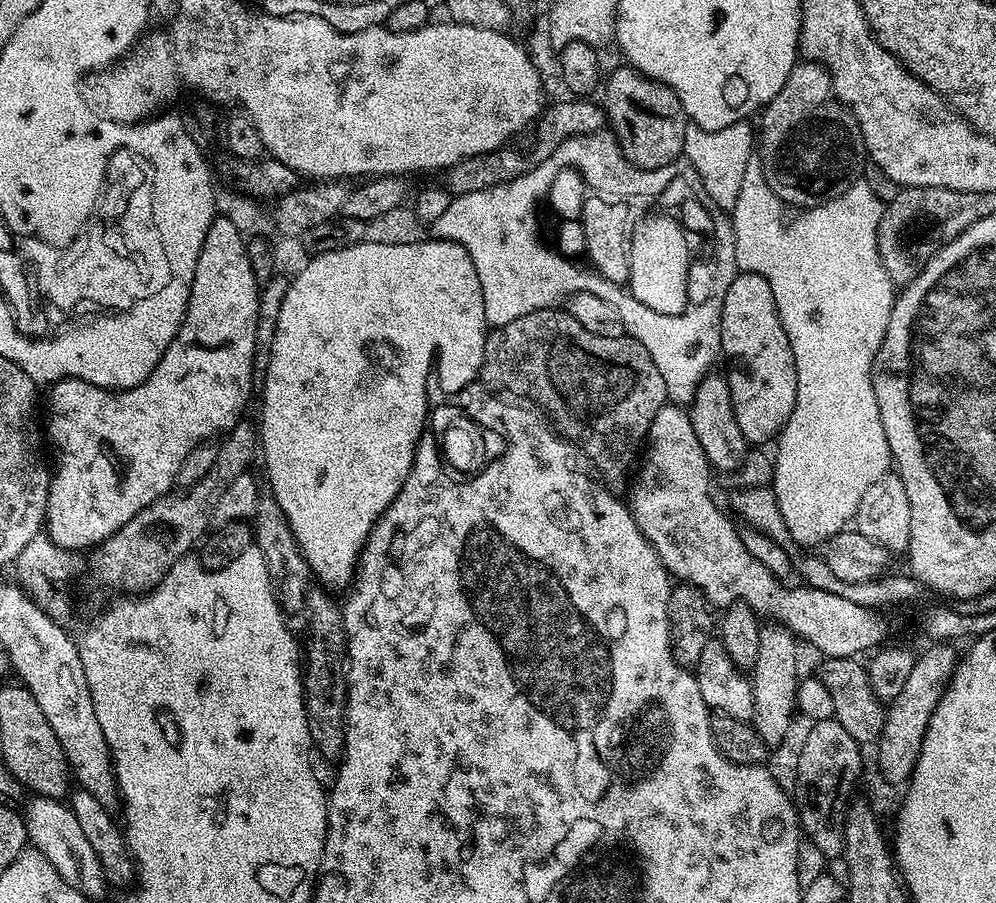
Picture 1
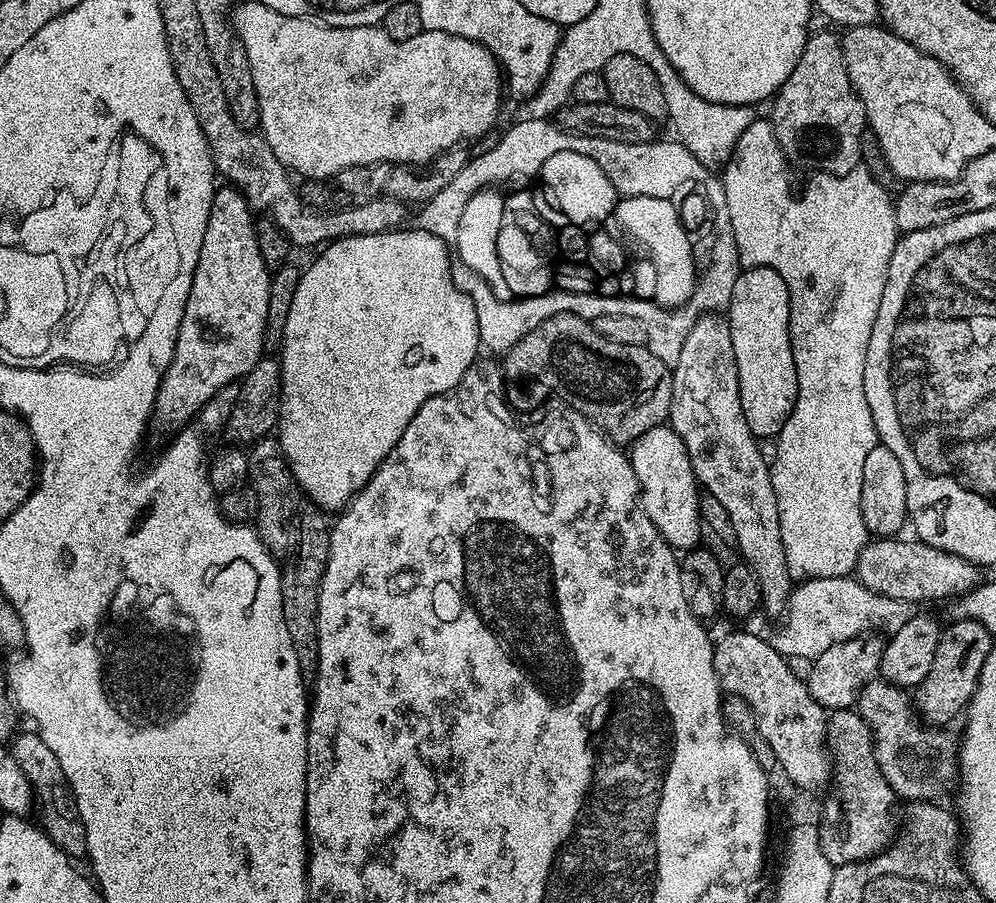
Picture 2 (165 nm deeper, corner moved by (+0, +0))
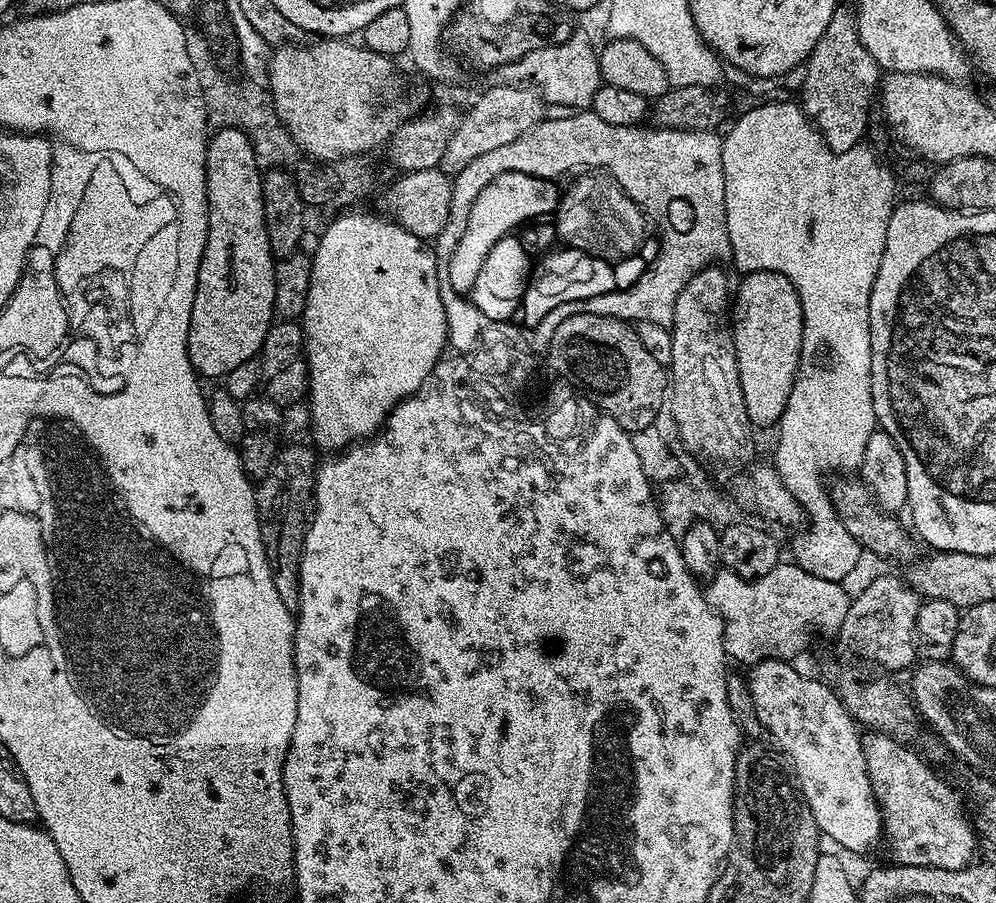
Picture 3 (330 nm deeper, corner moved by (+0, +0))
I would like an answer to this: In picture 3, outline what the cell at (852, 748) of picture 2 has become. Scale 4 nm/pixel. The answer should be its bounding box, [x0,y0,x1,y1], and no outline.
[862,731,978,870]

